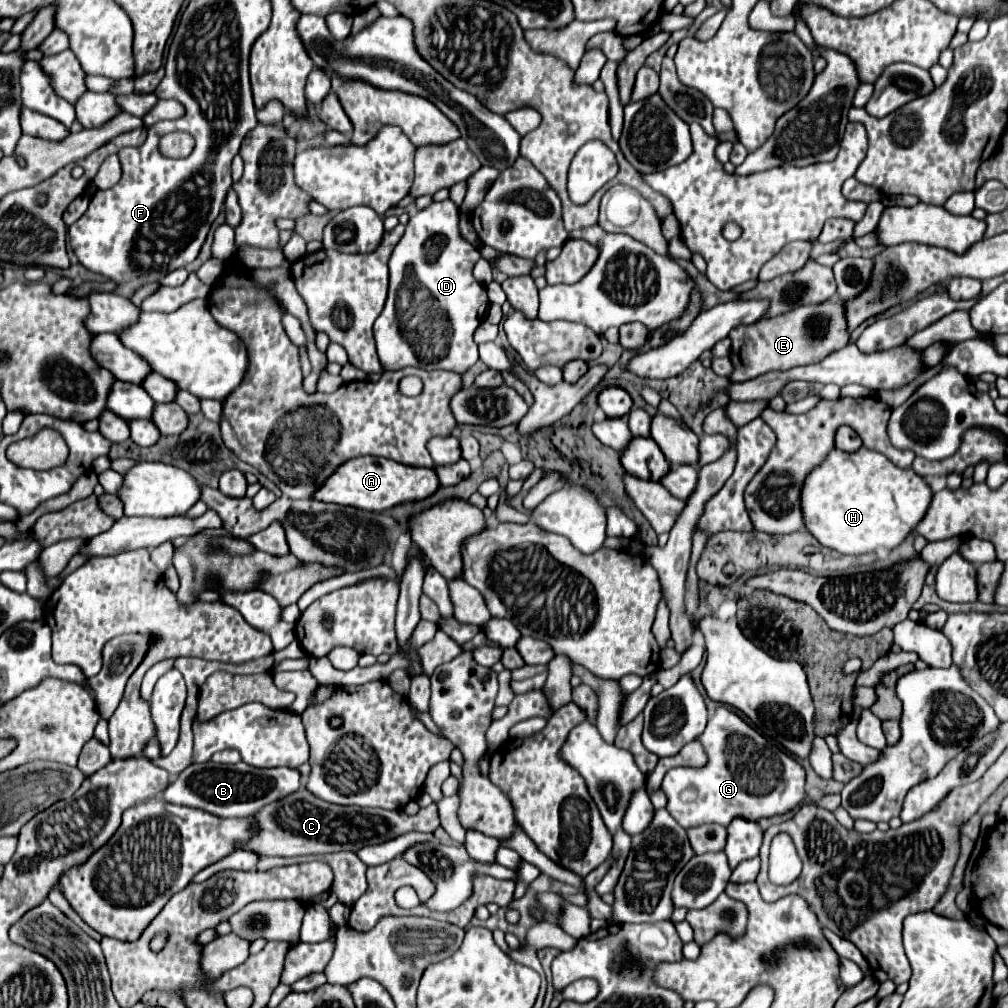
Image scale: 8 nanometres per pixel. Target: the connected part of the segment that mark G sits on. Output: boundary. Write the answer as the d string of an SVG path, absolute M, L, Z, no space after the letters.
M720 706L714 712L714 716L708 720L706 730L696 740L702 744L708 756L708 762L702 768L678 766L678 768L668 770L660 786L668 798L666 810L674 816L674 820L682 828L694 828L700 824L728 826L730 820L736 816L744 816L748 820L760 820L764 816L784 814L806 798L804 768L794 758L790 758L786 752L770 744L762 734L758 734L752 726L748 726L738 714L734 714L726 706Z

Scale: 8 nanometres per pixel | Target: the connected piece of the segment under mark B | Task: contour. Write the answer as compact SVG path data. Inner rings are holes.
M244 762L238 764L190 764L178 778L164 790L164 800L212 812L222 818L254 816L266 804L272 804L300 788L300 772L294 768L254 768Z

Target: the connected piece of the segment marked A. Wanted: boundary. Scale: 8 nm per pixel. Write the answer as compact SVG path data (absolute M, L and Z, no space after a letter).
M358 456L344 462L330 480L324 482L324 488L316 492L316 500L334 502L364 510L388 510L406 502L426 500L440 488L440 480L434 468L416 468L406 464L396 464L392 460L376 458L376 456Z

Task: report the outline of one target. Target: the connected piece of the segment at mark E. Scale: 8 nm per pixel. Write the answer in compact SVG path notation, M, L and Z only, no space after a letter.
M828 300L816 306L794 308L784 316L762 320L750 326L738 326L736 330L732 330L730 360L734 364L734 374L730 376L730 380L744 382L770 370L788 370L794 366L818 364L834 350L844 348L850 334L844 328L844 308L840 308L840 304L842 302Z

